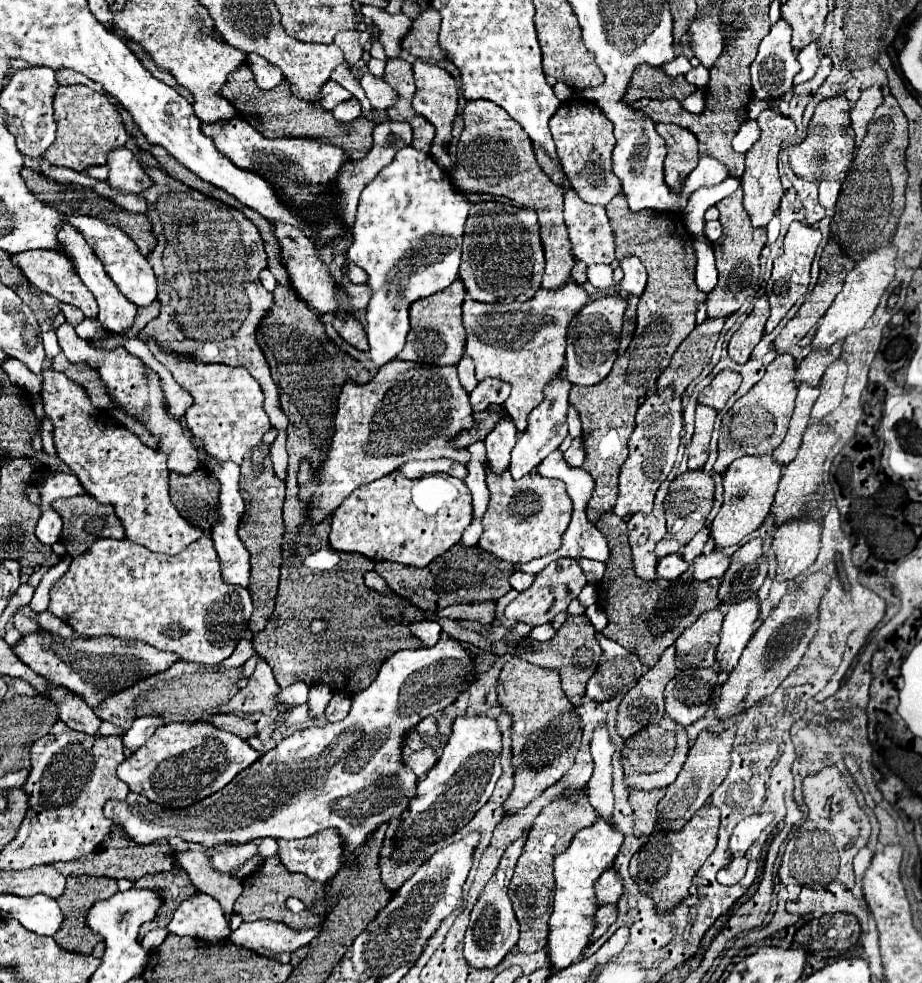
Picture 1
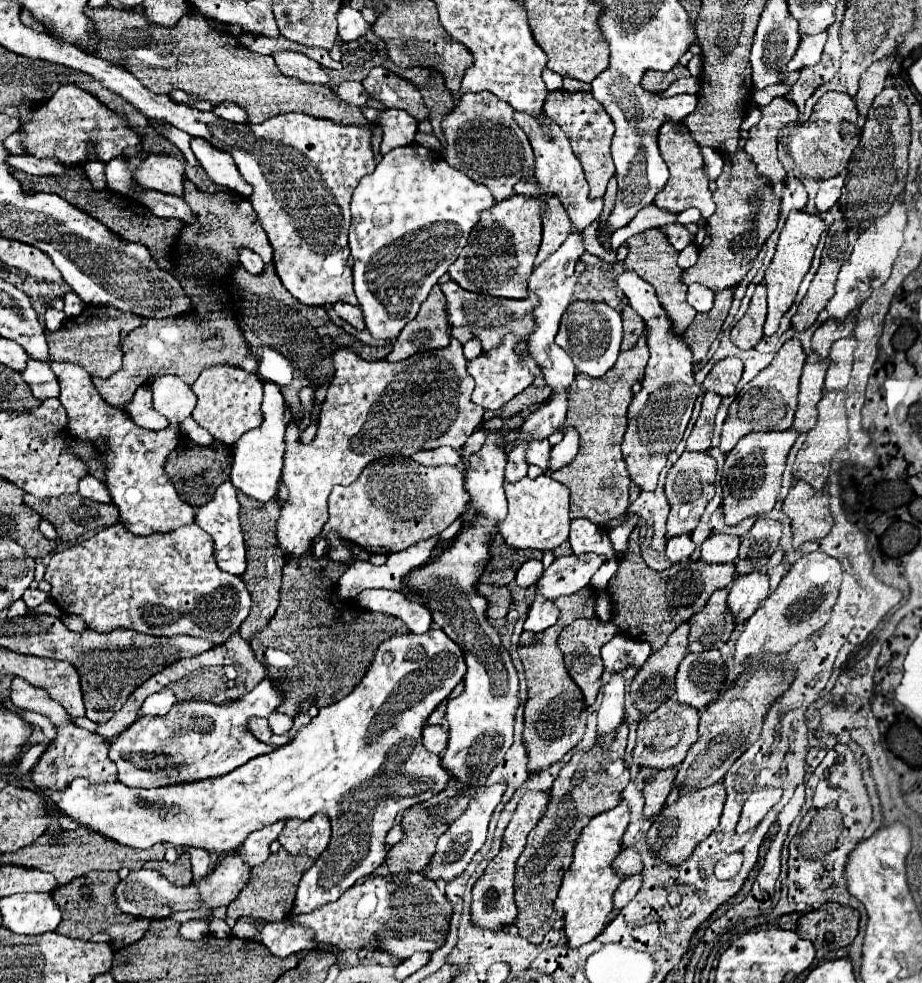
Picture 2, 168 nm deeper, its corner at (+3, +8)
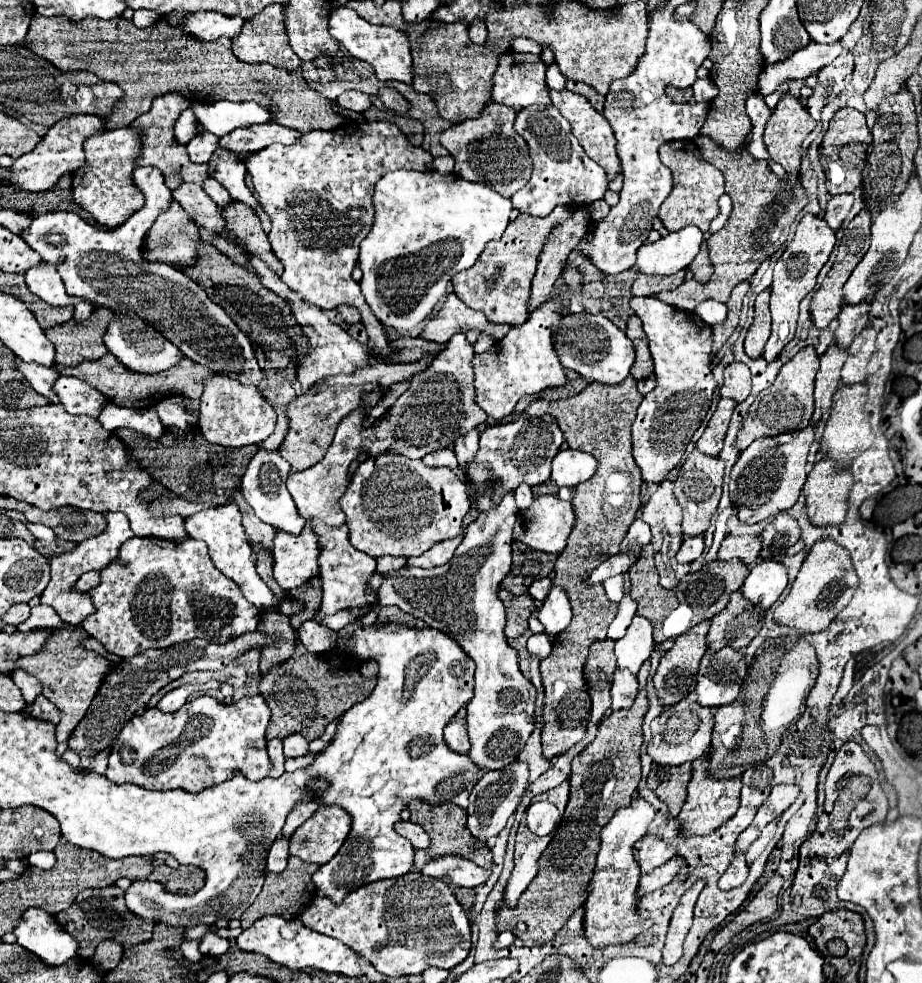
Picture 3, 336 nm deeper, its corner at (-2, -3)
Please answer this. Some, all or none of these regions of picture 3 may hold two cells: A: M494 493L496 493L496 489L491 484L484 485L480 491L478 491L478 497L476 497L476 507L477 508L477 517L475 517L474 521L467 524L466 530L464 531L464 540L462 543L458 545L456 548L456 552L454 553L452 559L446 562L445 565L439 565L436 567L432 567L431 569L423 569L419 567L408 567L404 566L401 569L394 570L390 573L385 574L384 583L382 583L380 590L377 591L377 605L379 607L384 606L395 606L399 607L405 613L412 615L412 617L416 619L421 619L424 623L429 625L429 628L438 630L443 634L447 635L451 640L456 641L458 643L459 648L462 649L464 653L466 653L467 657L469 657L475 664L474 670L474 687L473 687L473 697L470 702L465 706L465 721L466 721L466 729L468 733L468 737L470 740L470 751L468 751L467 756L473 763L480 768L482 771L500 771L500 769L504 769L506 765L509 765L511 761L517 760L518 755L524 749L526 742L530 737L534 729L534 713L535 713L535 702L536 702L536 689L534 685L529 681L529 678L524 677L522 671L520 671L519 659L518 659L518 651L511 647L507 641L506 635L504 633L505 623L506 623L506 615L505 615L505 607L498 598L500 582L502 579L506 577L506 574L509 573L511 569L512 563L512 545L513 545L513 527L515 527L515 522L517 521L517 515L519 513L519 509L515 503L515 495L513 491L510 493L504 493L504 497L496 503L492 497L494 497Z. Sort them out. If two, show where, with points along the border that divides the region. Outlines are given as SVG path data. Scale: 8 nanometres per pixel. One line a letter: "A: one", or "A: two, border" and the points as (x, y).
A: one

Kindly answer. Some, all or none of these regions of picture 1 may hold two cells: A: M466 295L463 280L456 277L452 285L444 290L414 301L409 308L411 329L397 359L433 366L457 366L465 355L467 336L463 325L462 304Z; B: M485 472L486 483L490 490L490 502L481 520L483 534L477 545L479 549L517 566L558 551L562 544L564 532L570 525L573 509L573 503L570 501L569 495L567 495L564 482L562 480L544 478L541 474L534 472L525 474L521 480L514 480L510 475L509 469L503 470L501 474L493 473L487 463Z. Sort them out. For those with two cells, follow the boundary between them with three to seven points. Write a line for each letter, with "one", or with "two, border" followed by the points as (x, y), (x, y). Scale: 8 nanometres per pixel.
A: one
B: one

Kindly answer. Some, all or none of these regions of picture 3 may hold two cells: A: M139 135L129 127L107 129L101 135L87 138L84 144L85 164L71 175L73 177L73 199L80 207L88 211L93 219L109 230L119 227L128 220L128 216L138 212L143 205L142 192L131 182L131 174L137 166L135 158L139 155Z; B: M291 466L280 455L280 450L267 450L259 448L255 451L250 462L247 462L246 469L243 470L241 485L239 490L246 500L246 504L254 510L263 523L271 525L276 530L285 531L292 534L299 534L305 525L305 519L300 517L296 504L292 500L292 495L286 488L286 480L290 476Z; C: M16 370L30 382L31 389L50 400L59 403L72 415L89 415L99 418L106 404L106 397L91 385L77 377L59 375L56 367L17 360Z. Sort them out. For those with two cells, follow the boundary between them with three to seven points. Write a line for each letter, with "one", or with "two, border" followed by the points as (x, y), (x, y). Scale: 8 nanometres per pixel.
A: one
B: one
C: two, border (59, 375), (50, 389), (59, 401)

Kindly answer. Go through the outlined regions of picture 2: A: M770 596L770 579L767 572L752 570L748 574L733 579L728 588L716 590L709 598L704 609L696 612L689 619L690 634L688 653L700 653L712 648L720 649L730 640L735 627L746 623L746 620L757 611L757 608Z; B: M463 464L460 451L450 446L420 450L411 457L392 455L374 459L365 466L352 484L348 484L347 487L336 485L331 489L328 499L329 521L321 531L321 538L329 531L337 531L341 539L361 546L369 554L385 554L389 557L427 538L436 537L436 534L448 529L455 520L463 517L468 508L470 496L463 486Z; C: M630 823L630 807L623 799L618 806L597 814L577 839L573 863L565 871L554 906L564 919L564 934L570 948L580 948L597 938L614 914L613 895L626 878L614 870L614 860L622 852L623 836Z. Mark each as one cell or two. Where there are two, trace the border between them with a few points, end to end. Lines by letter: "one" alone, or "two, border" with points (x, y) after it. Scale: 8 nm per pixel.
A: two, border (727, 588), (727, 605), (736, 626)
B: two, border (409, 457), (423, 465), (450, 464), (460, 466)
C: one

